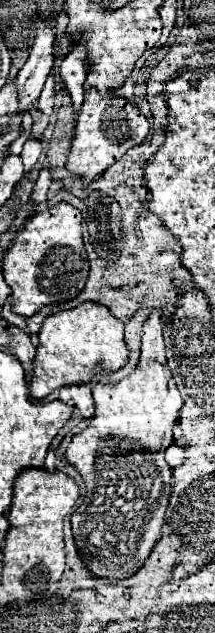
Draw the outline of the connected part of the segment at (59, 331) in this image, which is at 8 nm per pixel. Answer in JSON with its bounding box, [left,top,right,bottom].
[29,302,129,398]

